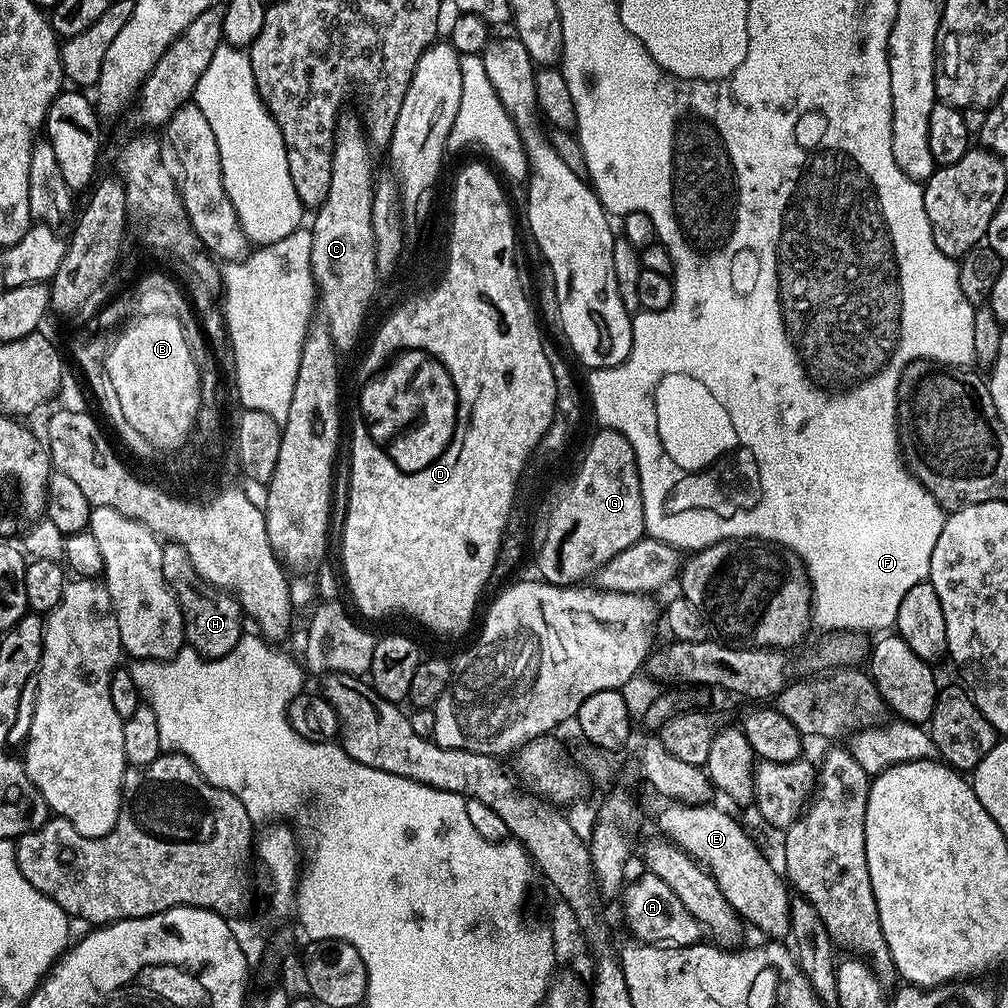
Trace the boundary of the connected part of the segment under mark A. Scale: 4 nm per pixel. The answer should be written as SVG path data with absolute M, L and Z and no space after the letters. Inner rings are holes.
M647 870L641 871L636 881L623 889L624 924L633 932L635 939L642 944L658 944L670 948L688 948L692 944L701 943L702 929L700 923L682 906L682 898L674 894L662 878ZM632 884L632 885L631 885Z

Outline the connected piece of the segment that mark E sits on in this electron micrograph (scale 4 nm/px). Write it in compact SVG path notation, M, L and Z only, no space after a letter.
M665 803L656 816L656 824L663 835L691 856L701 868L714 878L718 890L730 902L741 921L753 924L768 938L784 938L789 935L790 906L792 900L785 877L764 857L764 852L748 837L748 832L728 812L715 808L715 803L678 804Z

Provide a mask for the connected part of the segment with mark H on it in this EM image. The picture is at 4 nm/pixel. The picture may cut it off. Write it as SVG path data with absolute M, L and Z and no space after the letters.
M165 543L162 548L162 578L166 578L168 588L176 596L178 606L184 619L184 638L195 652L201 656L217 660L220 656L230 654L241 638L240 620L242 609L239 600L221 588L216 588L194 570L190 554L180 544Z

